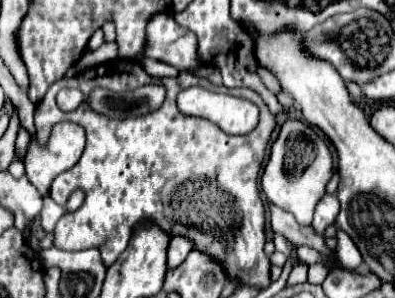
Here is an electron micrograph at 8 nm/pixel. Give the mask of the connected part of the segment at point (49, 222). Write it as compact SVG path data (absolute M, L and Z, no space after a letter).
M58 122L58 124L54 124L54 128L50 130L50 138L48 138L46 144L40 144L38 138L36 138L36 134L30 136L28 152L26 152L26 156L24 156L24 166L26 166L26 176L28 176L28 180L38 188L38 192L40 192L40 194L44 196L44 200L46 200L48 212L46 212L44 218L40 220L40 222L42 222L42 228L44 228L46 232L54 230L56 222L60 220L60 216L52 216L52 214L56 214L56 210L60 210L60 206L52 204L52 200L48 198L48 196L50 196L50 184L52 184L54 176L58 176L60 172L72 168L72 164L78 162L78 156L80 156L82 150L84 150L84 142L86 142L86 140L84 140L84 130L82 130L78 124L72 124L72 122Z

